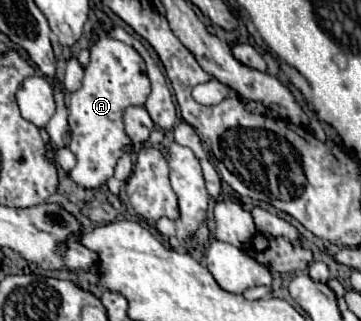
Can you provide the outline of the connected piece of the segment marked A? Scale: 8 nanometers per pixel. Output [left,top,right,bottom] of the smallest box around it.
[68,35,150,187]

